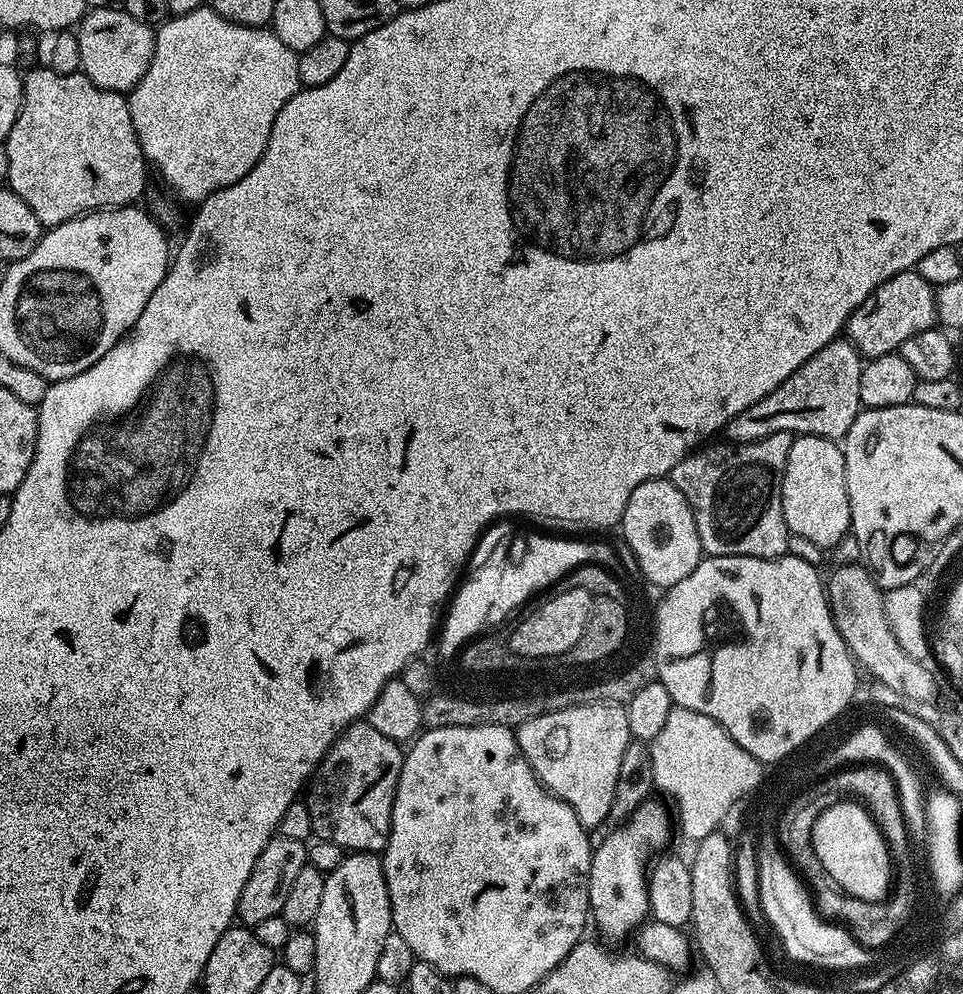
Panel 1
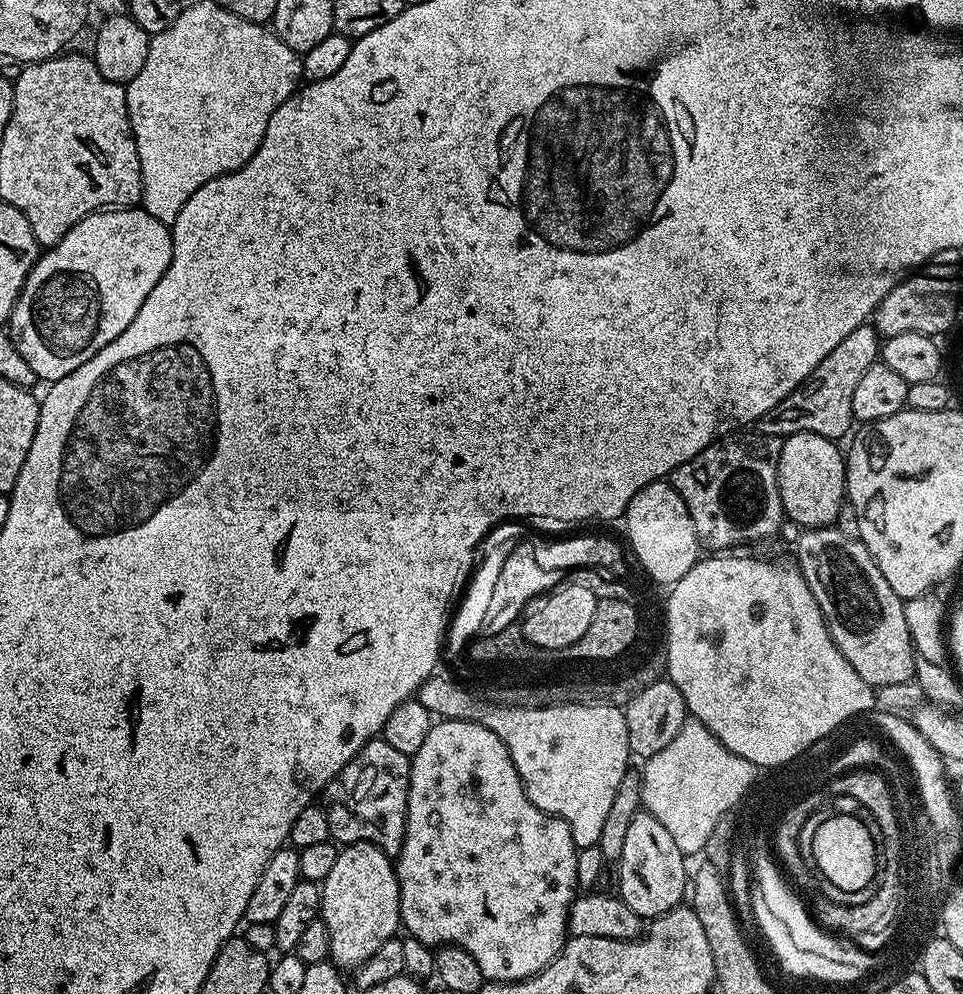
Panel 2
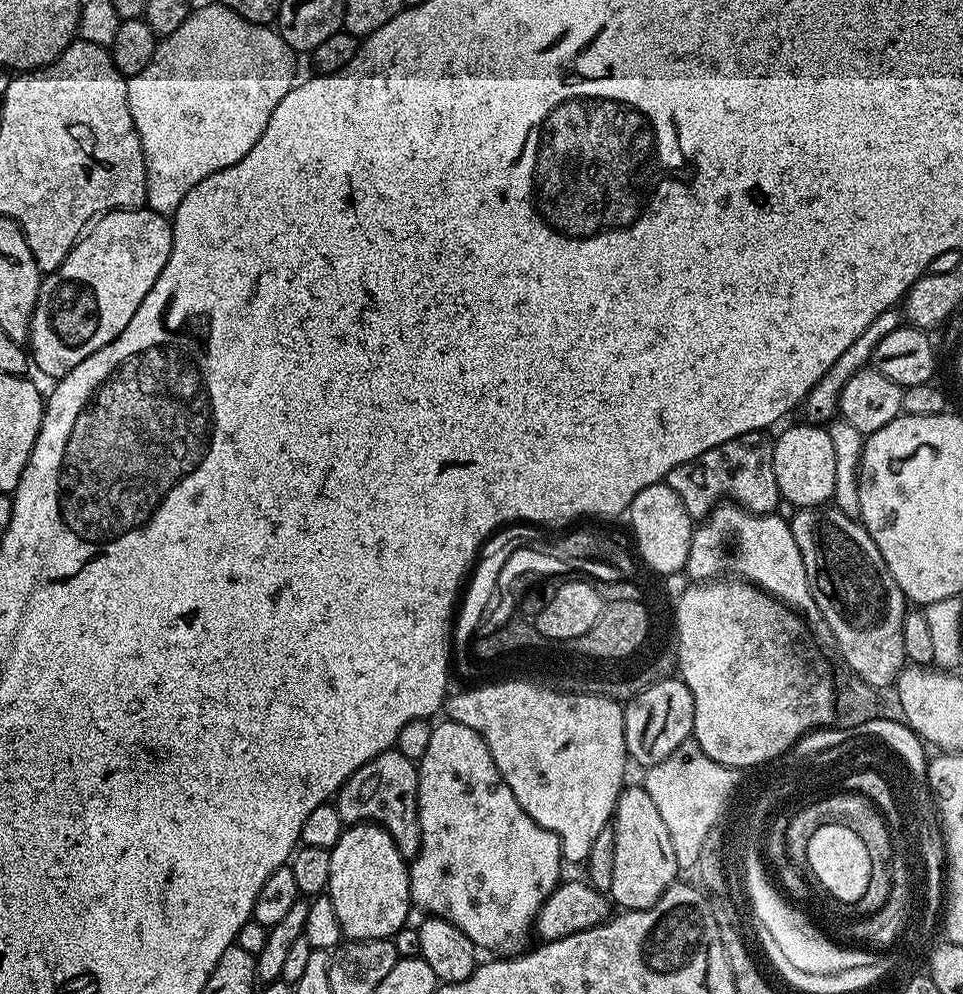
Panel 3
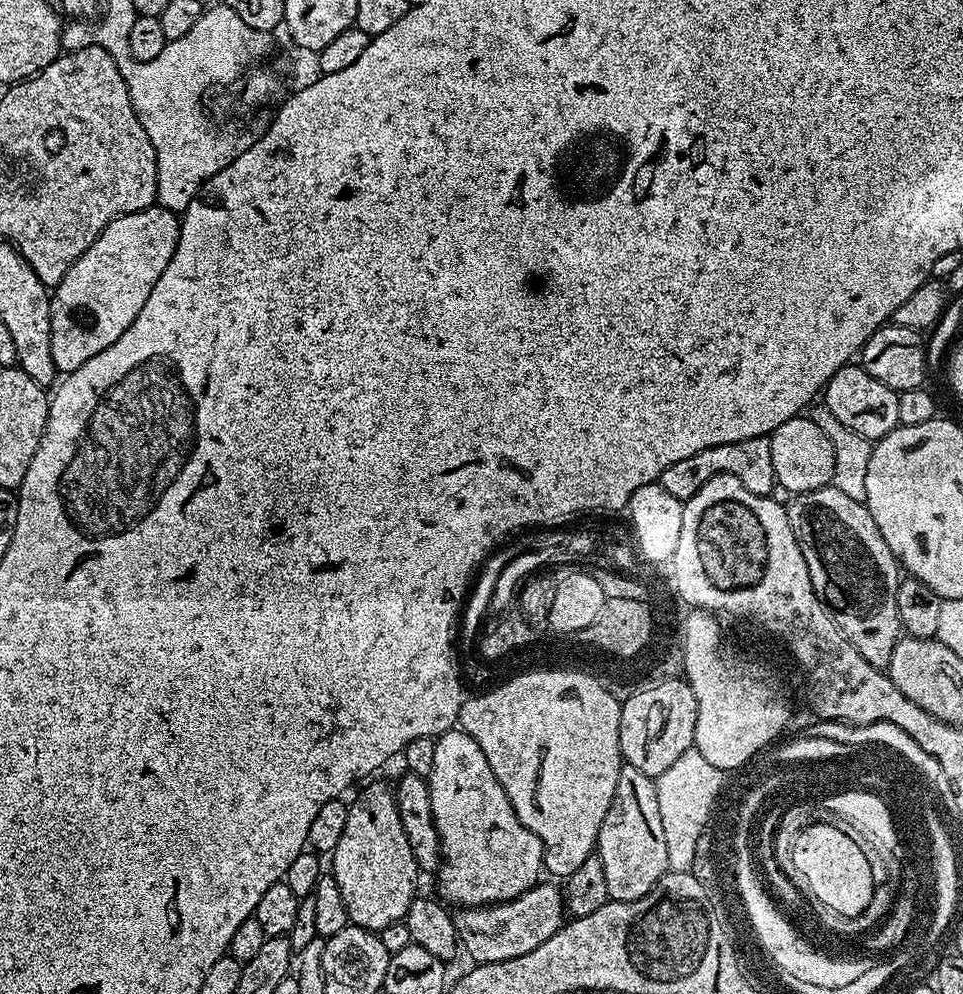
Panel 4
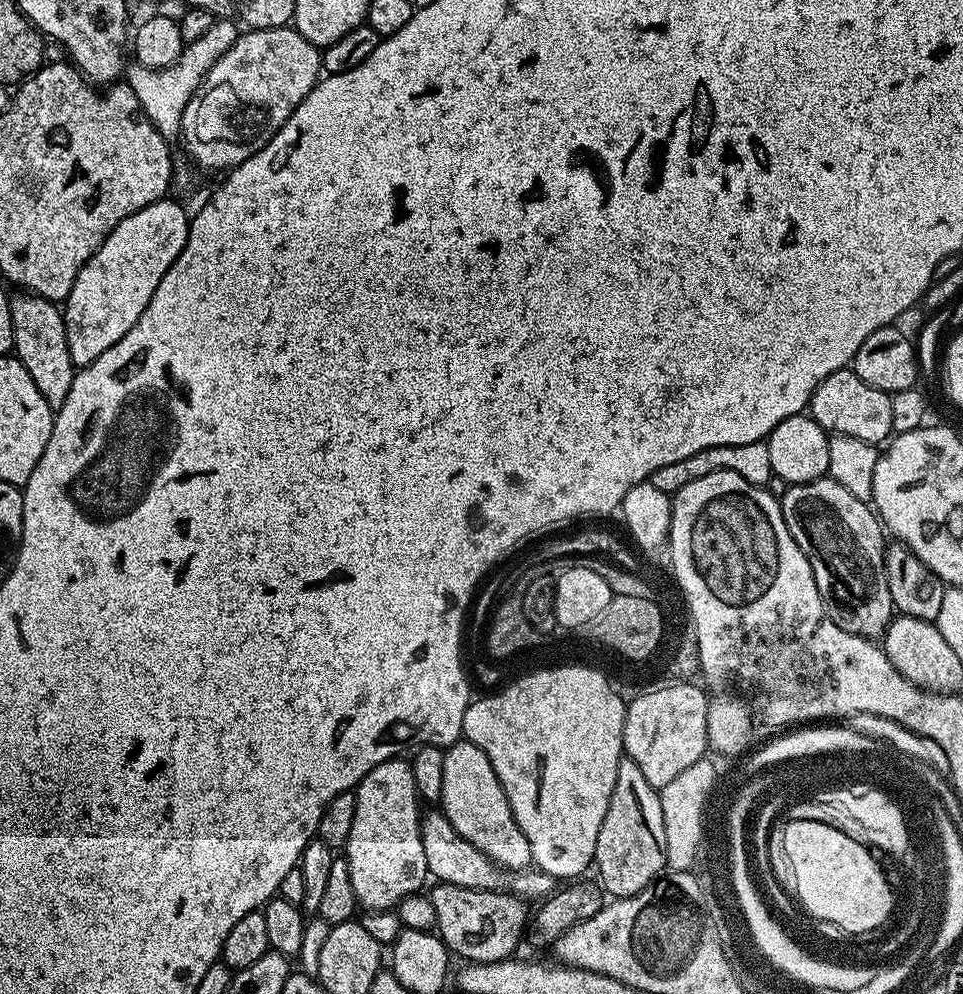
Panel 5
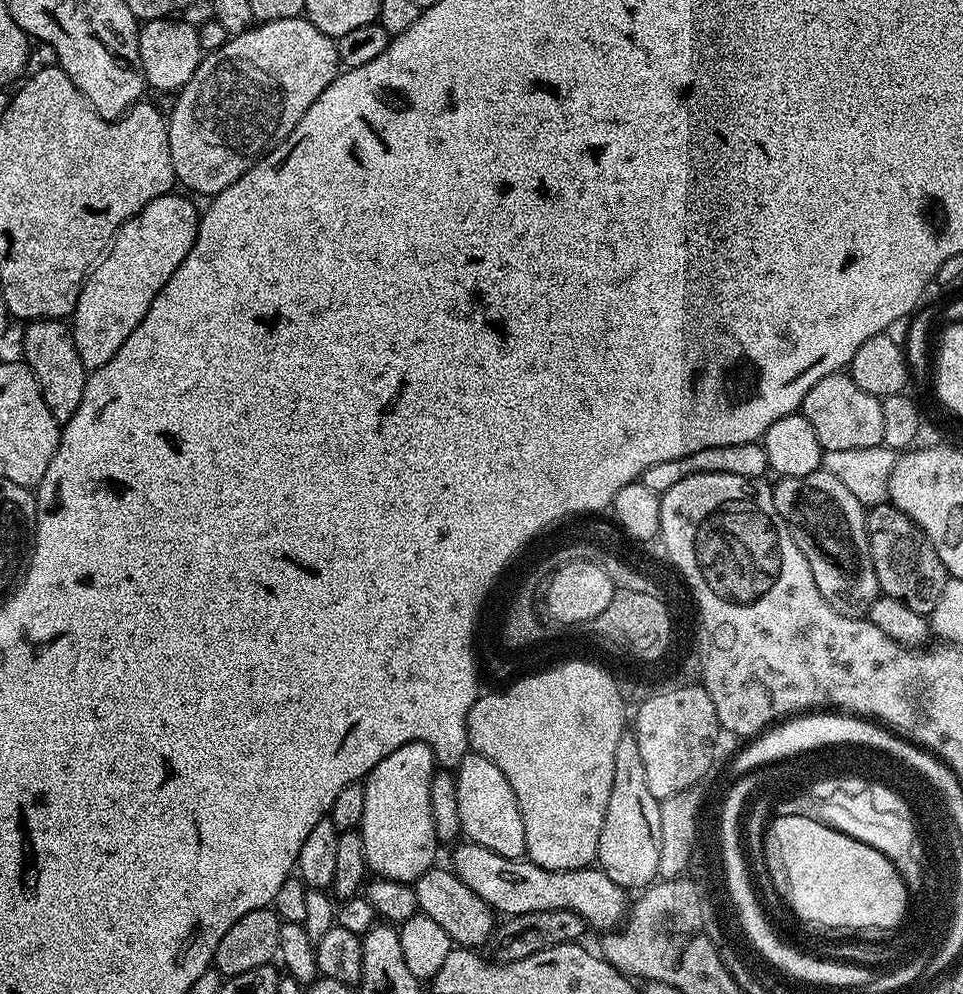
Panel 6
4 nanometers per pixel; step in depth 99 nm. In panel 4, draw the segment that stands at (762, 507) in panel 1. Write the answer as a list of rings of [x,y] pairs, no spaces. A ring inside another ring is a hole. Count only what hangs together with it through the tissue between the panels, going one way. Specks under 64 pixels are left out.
[[[768,436],[758,438],[746,438],[742,442],[730,442],[710,446],[698,454],[690,454],[690,458],[682,458],[682,462],[674,462],[674,466],[666,466],[666,470],[658,473],[658,482],[669,494],[680,501],[689,500],[700,487],[718,474],[730,474],[746,486],[746,490],[754,490],[754,494],[772,496],[776,487],[776,475],[774,474],[774,458],[770,458],[770,439]]]

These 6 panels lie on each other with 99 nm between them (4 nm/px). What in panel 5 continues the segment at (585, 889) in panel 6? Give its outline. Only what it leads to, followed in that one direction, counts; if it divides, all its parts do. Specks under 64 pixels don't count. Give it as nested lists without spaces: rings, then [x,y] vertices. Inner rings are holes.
[[[425,811],[420,817],[422,846],[426,849],[426,866],[428,875],[433,881],[442,884],[453,884],[463,888],[477,888],[488,892],[510,892],[525,902],[539,901],[556,891],[558,881],[555,876],[539,870],[505,870],[495,864],[489,856],[482,854],[478,846],[466,842],[454,830],[454,826],[444,816],[443,811]]]

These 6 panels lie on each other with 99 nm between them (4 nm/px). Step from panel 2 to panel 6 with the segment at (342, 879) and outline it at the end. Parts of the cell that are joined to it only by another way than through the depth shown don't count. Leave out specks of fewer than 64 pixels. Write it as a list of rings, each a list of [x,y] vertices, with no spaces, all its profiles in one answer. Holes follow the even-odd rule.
[[[410,742],[400,744],[398,750],[382,758],[363,781],[366,807],[358,831],[368,872],[379,879],[412,884],[437,863],[438,841],[434,818],[430,814],[430,786],[437,768],[430,744]]]

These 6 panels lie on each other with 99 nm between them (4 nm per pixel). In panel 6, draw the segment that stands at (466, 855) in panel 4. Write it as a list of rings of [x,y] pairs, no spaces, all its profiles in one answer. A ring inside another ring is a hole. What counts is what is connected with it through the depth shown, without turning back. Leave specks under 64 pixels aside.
[[[469,754],[462,758],[454,775],[458,792],[458,818],[463,835],[471,843],[486,846],[491,852],[511,860],[521,859],[525,855],[522,814],[518,810],[518,798],[514,798],[512,784],[506,782],[506,774],[502,774],[494,762],[479,754]]]

